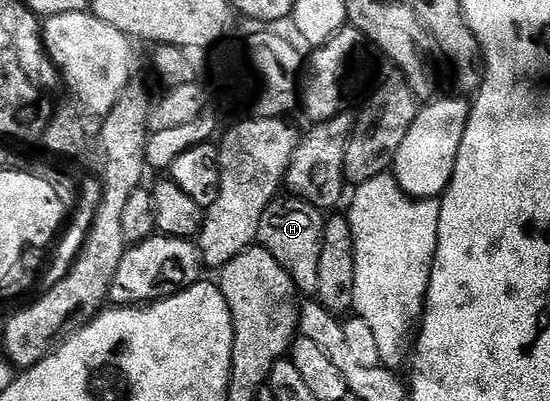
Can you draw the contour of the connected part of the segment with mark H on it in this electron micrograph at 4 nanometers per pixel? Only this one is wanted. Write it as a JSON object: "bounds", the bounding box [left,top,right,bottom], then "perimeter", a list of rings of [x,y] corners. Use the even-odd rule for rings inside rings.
{"bounds":[258,198,326,296],"perimeter":[[[295,198],[294,203],[282,202],[275,202],[264,213],[260,221],[258,243],[284,265],[287,274],[293,276],[294,283],[303,296],[317,296],[320,285],[320,253],[326,219],[319,208],[305,199]]]}

